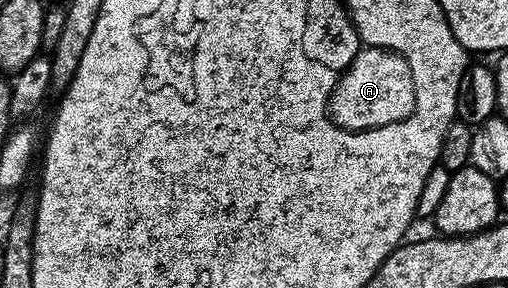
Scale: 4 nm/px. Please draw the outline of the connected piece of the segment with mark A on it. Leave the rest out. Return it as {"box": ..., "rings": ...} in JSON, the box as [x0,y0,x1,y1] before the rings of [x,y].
{"box":[328,46,416,130],"rings":[[[364,46],[337,79],[328,98],[328,114],[343,130],[373,130],[404,120],[413,112],[416,102],[413,70],[404,56],[393,50]]]}

